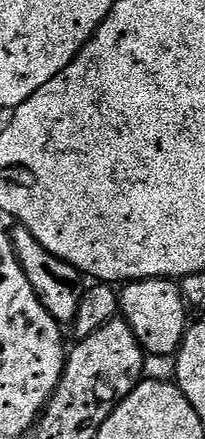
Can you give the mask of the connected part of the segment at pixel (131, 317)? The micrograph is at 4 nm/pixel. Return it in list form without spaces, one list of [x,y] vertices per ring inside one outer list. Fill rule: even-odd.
[[[158,276],[148,280],[132,280],[124,283],[118,289],[119,293],[119,312],[122,319],[126,320],[127,325],[133,330],[137,342],[143,347],[144,353],[151,356],[168,356],[174,357],[179,351],[180,345],[183,344],[183,336],[187,333],[189,327],[189,309],[186,302],[183,301],[182,287],[174,279]]]

